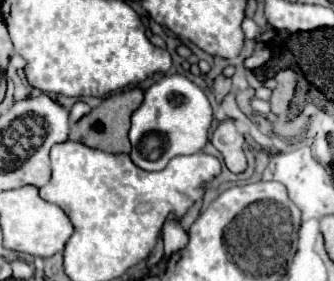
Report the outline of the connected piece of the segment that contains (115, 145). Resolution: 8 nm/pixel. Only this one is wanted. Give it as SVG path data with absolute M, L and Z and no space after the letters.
M129 88L129 90L107 96L97 108L93 108L87 116L83 116L77 124L71 126L69 140L83 142L91 148L107 150L113 154L131 152L131 142L129 142L127 134L129 134L129 126L131 126L131 114L141 106L141 102L143 102L143 90L141 88Z

